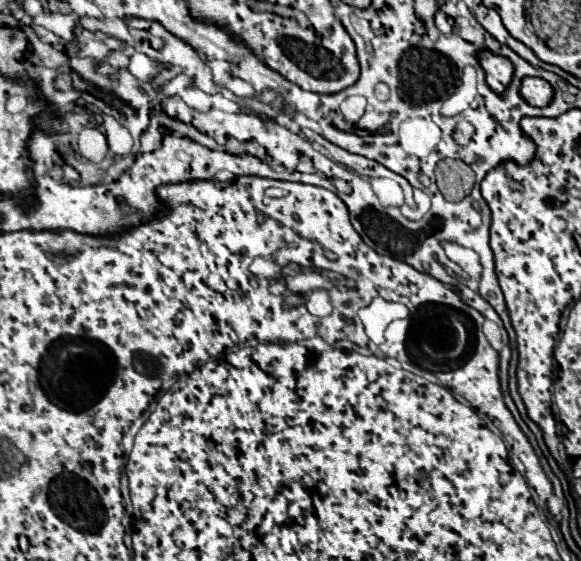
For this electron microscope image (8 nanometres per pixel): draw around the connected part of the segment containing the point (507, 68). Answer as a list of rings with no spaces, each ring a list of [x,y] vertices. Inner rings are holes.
[[[481,52],[479,60],[481,60],[481,66],[485,70],[489,88],[495,94],[503,94],[507,90],[507,86],[511,84],[511,78],[513,78],[513,64],[507,58],[495,56],[491,52]]]

